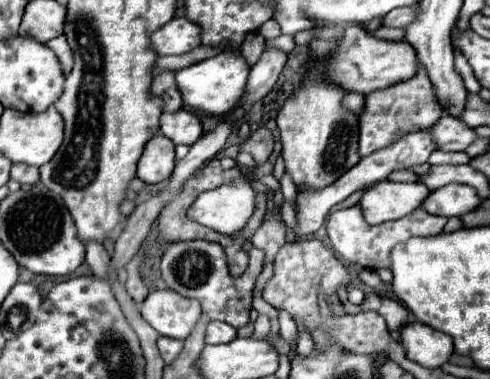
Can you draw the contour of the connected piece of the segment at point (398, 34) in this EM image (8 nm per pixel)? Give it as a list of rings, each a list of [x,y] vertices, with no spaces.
[[[381,26],[373,32],[373,36],[377,36],[379,40],[405,40],[405,28],[389,28],[389,26]]]

